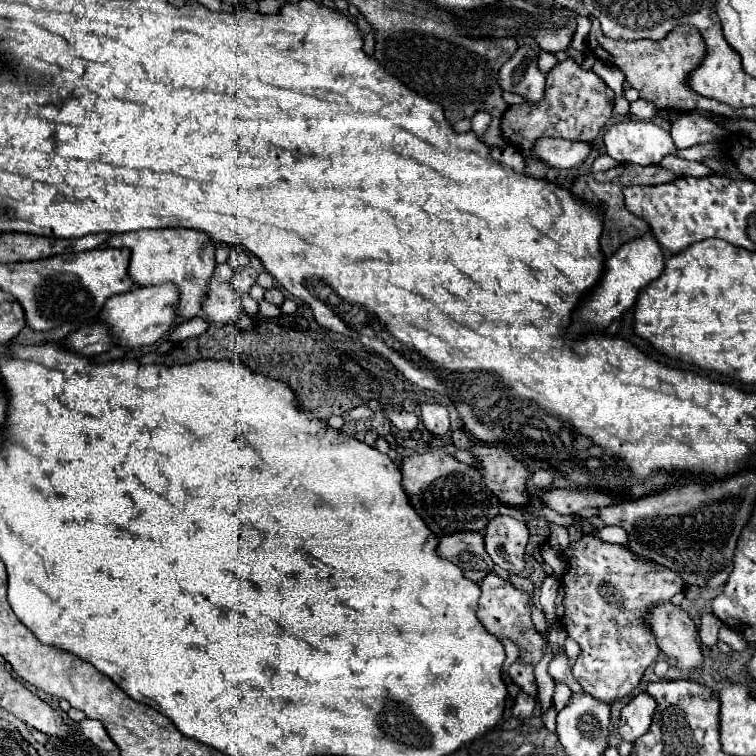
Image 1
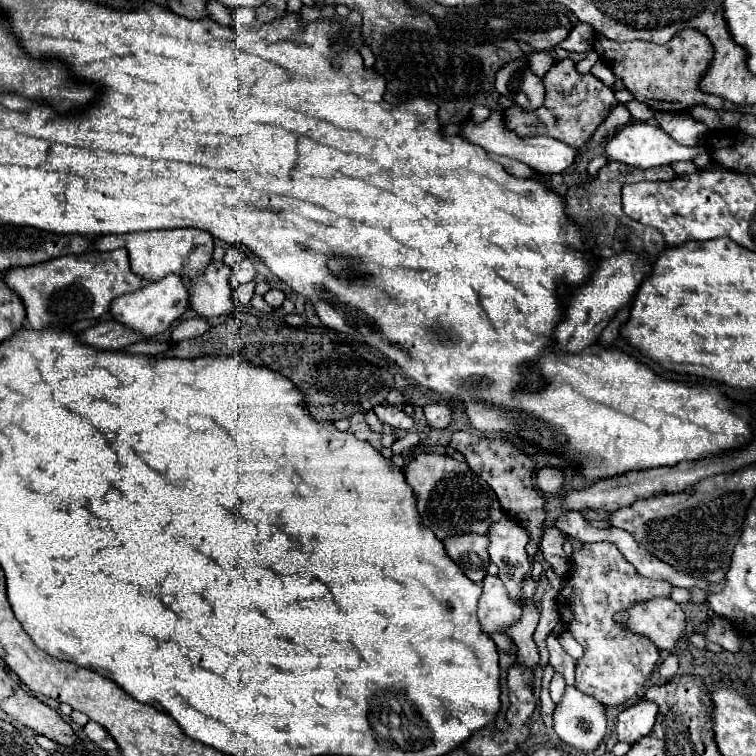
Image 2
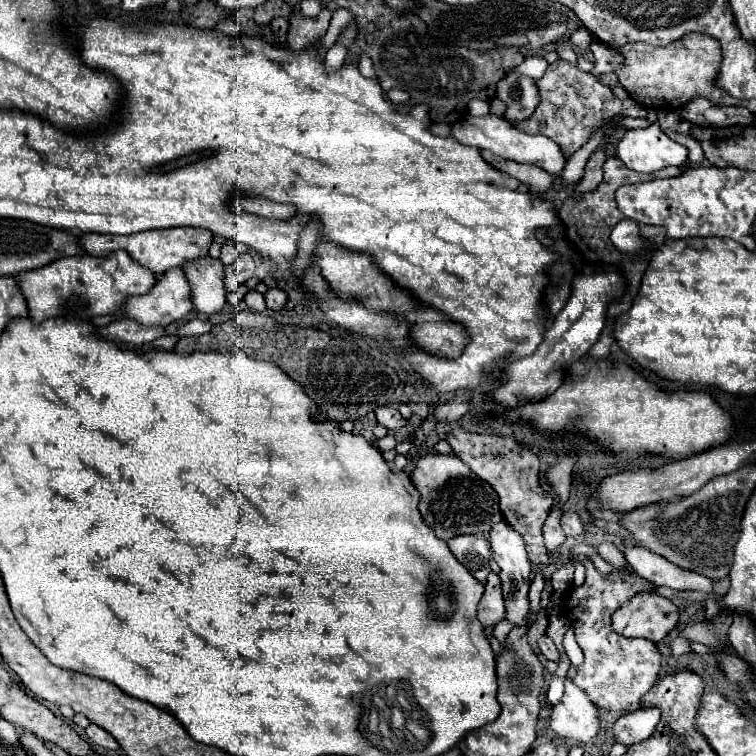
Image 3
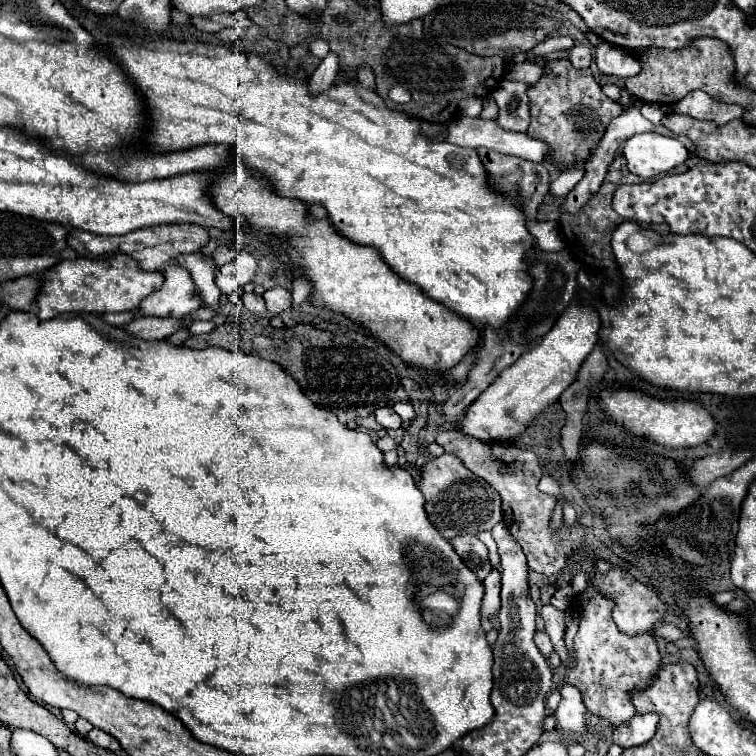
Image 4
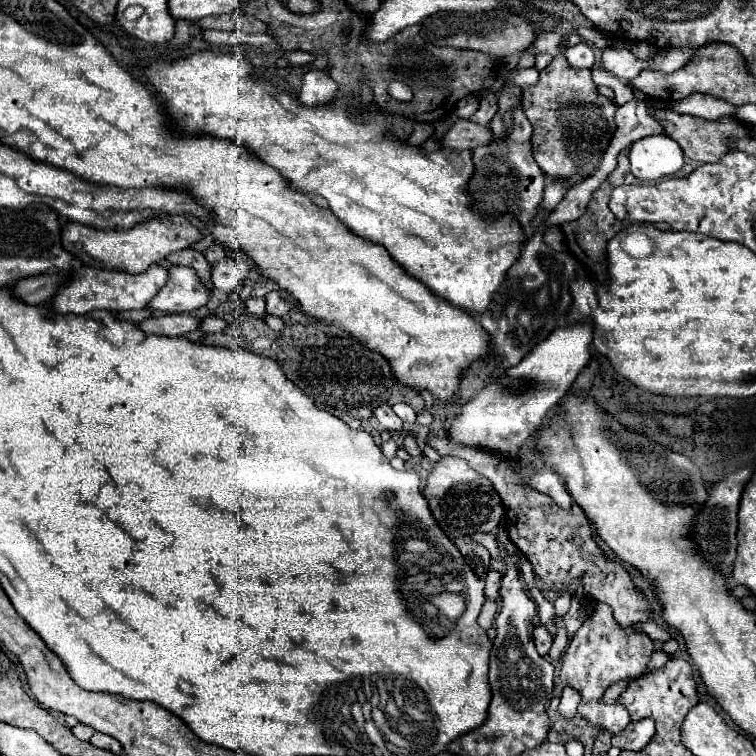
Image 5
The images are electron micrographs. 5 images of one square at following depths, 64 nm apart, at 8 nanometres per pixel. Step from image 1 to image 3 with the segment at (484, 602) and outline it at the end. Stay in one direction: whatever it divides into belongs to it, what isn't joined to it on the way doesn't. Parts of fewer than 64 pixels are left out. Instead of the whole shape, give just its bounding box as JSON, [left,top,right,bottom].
[478,574,504,626]

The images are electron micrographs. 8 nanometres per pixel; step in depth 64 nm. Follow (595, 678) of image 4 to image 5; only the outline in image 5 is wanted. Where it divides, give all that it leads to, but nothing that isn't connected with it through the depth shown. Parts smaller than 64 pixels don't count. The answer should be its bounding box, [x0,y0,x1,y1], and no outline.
[560,602,654,734]

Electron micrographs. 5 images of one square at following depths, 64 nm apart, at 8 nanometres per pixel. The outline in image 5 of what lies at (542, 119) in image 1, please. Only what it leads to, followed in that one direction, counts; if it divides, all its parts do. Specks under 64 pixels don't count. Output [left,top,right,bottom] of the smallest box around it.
[522,42,616,188]

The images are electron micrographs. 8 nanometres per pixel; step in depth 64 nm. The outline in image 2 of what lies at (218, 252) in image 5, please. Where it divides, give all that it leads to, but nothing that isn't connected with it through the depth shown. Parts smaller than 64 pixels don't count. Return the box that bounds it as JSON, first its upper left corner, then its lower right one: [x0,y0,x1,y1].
[224,246,246,268]

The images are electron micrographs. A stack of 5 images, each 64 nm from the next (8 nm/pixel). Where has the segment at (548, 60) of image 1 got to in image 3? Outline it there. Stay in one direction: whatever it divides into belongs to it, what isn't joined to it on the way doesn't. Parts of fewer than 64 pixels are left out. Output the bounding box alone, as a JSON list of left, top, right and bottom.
[516,56,548,80]

